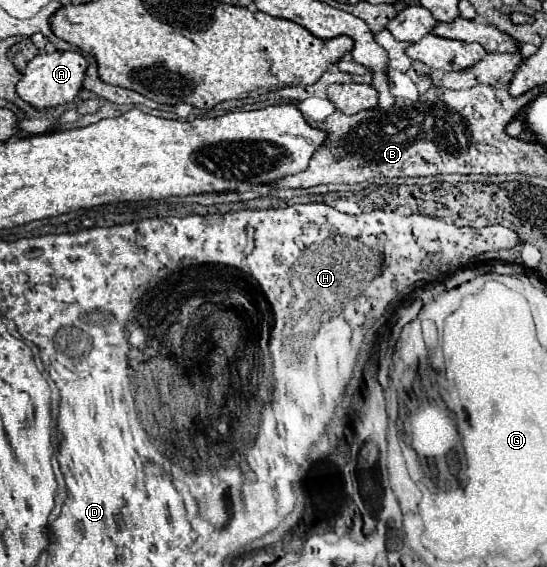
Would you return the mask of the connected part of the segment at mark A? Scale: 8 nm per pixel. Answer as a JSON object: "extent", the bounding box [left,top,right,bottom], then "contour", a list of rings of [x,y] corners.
{"extent":[17,52,87,110],"contour":[[[79,52],[39,54],[27,64],[23,78],[17,82],[17,94],[21,100],[31,104],[35,110],[47,110],[47,108],[55,108],[59,104],[73,102],[77,92],[83,86],[85,68],[87,68],[87,60]]]}

